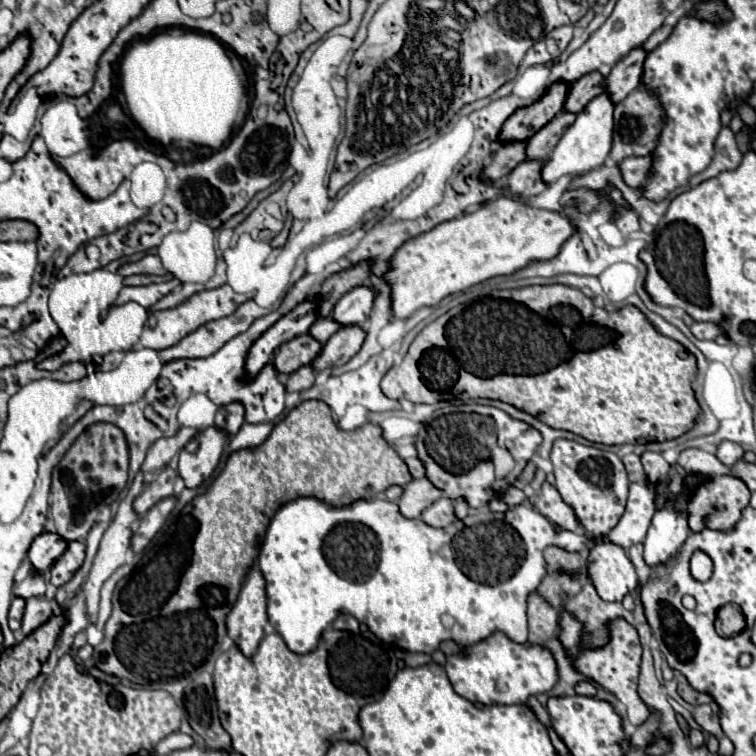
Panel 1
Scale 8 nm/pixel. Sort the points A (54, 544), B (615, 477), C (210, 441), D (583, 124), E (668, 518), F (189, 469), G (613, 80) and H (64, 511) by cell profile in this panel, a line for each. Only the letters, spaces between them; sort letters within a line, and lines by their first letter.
A
B
C F
D
E
G
H

